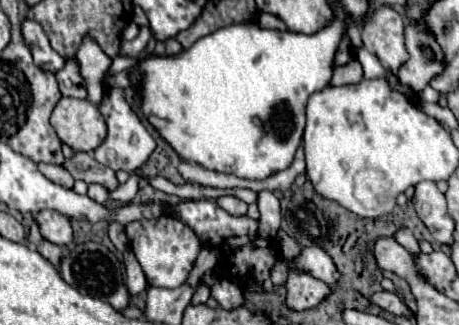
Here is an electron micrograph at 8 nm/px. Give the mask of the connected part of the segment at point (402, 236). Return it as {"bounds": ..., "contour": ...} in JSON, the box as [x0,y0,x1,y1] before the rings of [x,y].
{"bounds":[395,228,421,256],"contour":[[[407,228],[399,230],[399,232],[395,234],[395,240],[397,240],[401,246],[405,246],[413,256],[419,256],[419,254],[421,254],[421,250],[419,250],[419,242],[413,238],[411,230],[407,230]]]}

